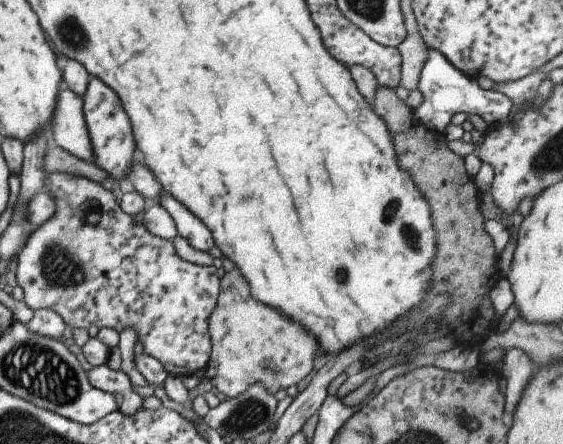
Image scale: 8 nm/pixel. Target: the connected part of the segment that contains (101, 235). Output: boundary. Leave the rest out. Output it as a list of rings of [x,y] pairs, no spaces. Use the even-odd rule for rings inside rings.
[[[67,172],[47,173],[47,175],[45,175],[45,191],[55,199],[55,213],[53,213],[53,217],[47,219],[43,225],[34,228],[29,237],[27,237],[27,241],[25,241],[25,245],[23,245],[17,257],[16,278],[18,286],[24,291],[25,303],[33,310],[51,309],[55,311],[55,313],[58,313],[63,318],[66,325],[69,325],[72,329],[75,329],[75,327],[89,329],[91,325],[96,325],[99,329],[109,327],[115,329],[117,333],[121,333],[123,329],[131,327],[131,329],[137,333],[135,343],[139,342],[143,344],[142,353],[157,359],[169,375],[176,375],[177,377],[189,376],[205,367],[211,357],[212,348],[211,337],[209,335],[209,315],[211,315],[213,309],[217,307],[217,300],[219,293],[221,293],[222,279],[219,279],[215,266],[206,267],[183,260],[175,252],[172,241],[157,237],[145,229],[145,227],[143,227],[143,221],[135,221],[136,215],[129,215],[129,213],[125,213],[125,211],[119,207],[119,203],[113,193],[105,189],[100,183],[92,181],[87,177]],[[87,203],[91,203],[91,205],[89,205],[91,211],[97,211],[97,213],[101,215],[101,219],[99,219],[99,223],[96,225],[89,225],[89,223],[85,222],[85,209],[87,209],[85,205],[87,205]]]

